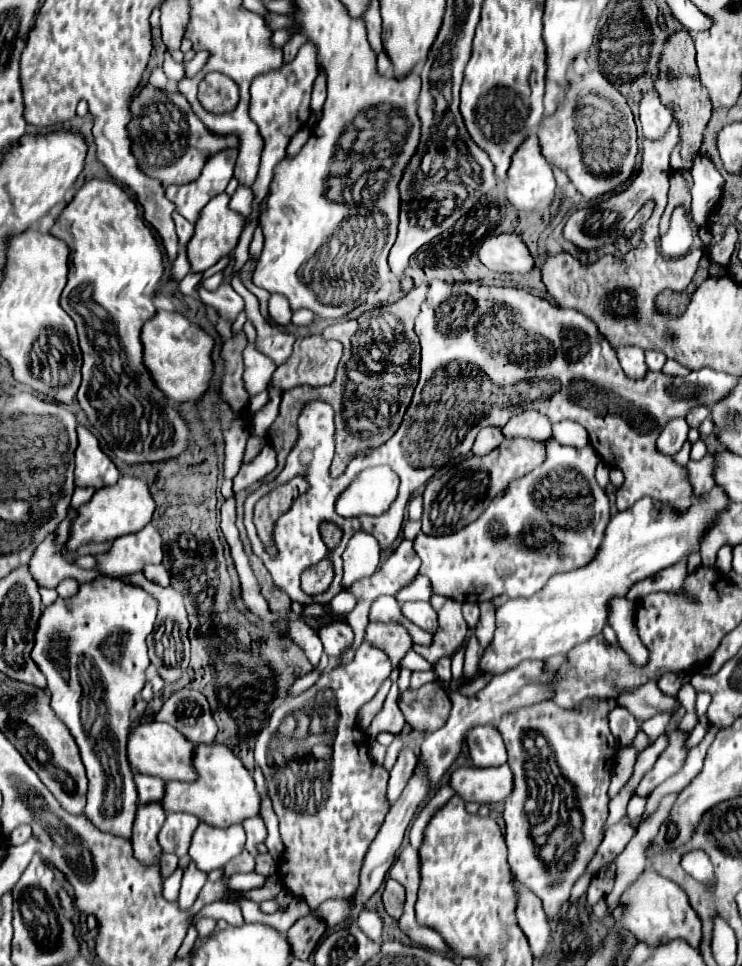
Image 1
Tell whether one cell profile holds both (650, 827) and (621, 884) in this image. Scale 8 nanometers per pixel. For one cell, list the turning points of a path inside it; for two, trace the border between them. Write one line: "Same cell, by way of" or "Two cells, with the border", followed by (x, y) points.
Same cell, by way of (631, 856)

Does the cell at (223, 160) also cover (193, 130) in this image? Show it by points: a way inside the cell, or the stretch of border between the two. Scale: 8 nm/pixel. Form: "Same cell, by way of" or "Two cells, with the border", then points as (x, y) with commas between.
Two cells, with the border (165, 188), (173, 184), (185, 185), (195, 181), (195, 178), (198, 178), (202, 172), (206, 161), (212, 155), (222, 151), (222, 149), (239, 148)

